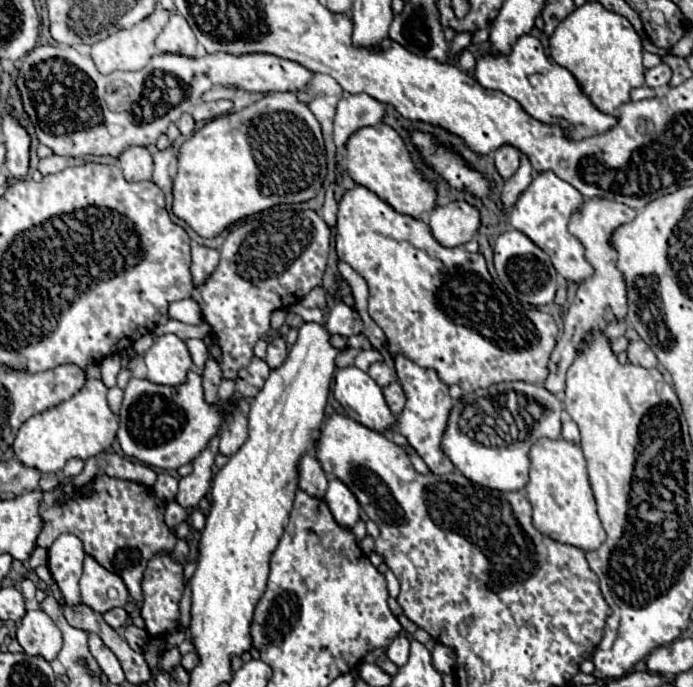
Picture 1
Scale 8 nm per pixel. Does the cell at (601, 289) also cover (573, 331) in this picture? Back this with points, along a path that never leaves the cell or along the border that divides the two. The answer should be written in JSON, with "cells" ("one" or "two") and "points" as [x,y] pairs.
{"cells":"one","points":[[594,313]]}

